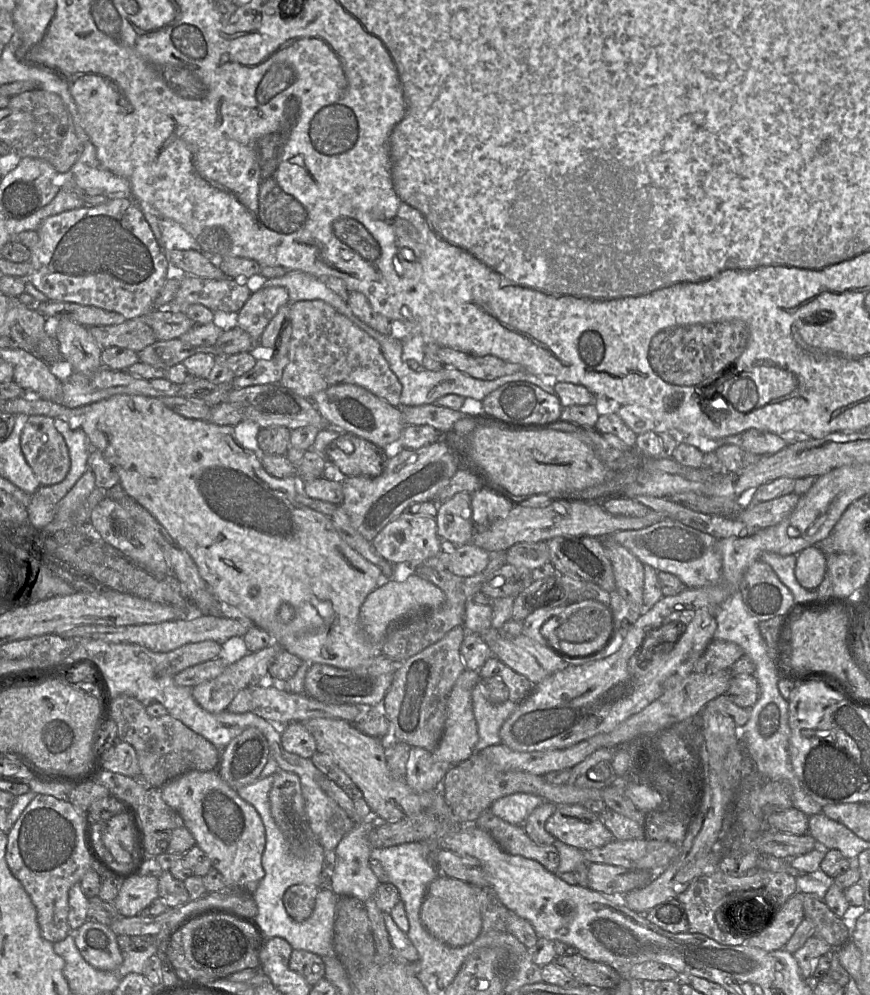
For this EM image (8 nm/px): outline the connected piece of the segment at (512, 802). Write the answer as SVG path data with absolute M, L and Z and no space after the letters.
M519 792L497 799L489 809L506 822L522 825L535 808L544 801L541 796Z

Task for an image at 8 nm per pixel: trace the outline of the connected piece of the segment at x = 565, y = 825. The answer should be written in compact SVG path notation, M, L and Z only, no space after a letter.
M558 804L545 829L556 840L580 850L602 847L614 838L604 823L582 804Z

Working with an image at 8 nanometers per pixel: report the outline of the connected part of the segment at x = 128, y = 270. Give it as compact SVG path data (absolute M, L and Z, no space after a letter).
M130 197L108 198L107 202L95 207L81 207L52 215L44 220L38 228L37 233L39 240L31 249L31 273L27 277L27 280L31 281L31 283L40 292L46 295L50 301L70 302L85 306L94 306L107 311L117 312L127 320L140 318L154 310L154 302L167 280L166 273L169 262L162 246L156 239L149 223L147 222L143 210L137 202L134 201L134 199Z

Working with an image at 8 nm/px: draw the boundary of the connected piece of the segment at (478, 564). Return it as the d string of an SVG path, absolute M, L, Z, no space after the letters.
M471 542L457 546L451 554L449 571L461 577L481 573L489 563L489 552Z

